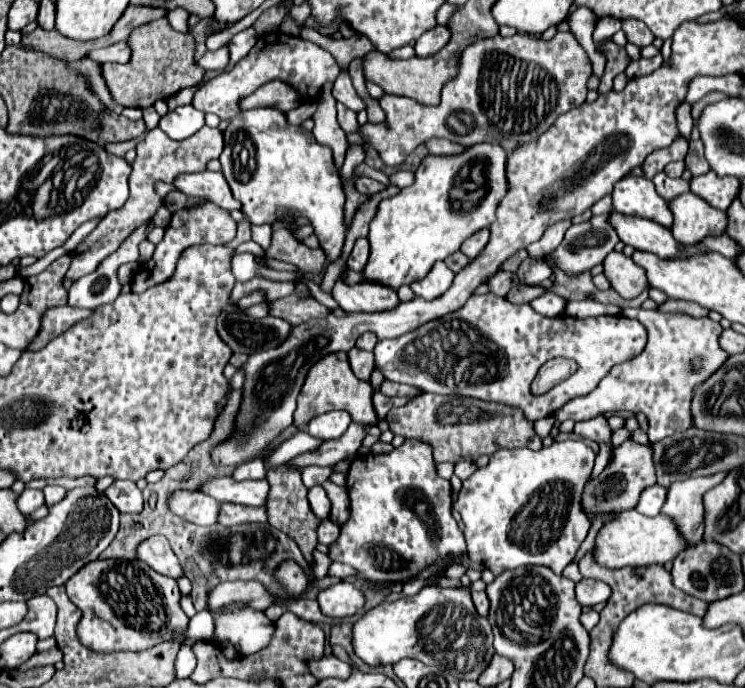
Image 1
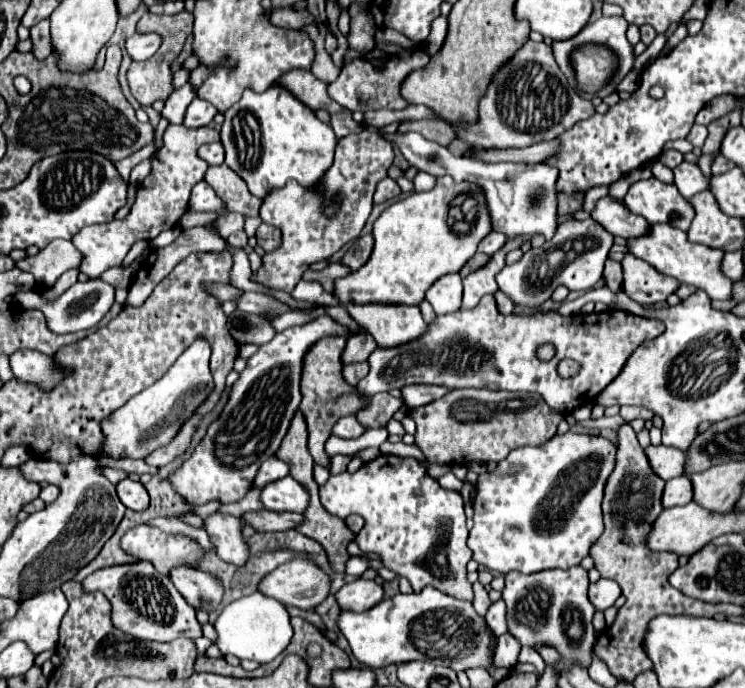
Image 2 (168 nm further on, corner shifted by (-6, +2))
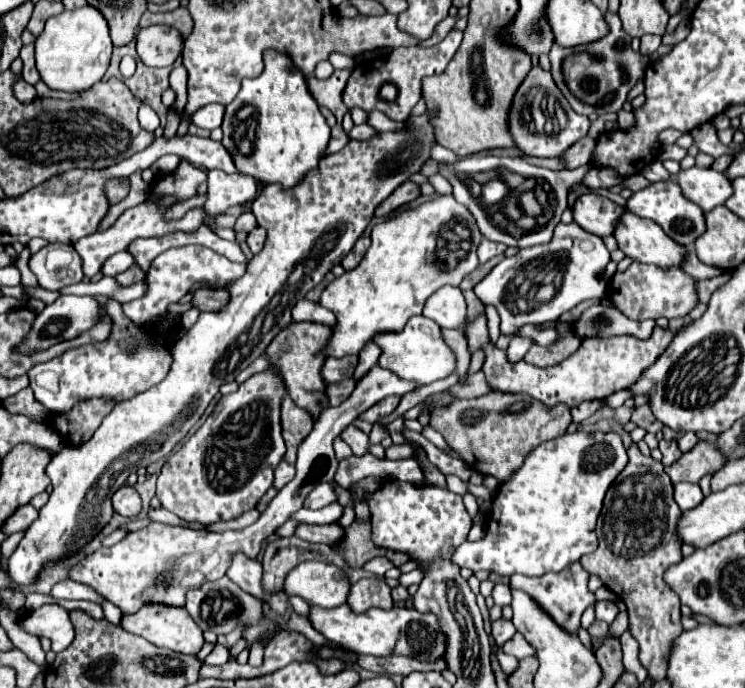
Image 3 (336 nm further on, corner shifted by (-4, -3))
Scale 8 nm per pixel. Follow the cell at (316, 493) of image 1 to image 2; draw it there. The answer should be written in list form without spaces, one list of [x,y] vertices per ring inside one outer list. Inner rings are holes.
[[[381,454],[365,462],[355,474],[343,472],[331,476],[319,486],[319,498],[327,512],[334,516],[363,516],[365,526],[355,538],[361,552],[377,554],[381,564],[395,572],[397,578],[407,578],[415,592],[433,586],[455,598],[473,598],[471,584],[465,578],[465,564],[473,552],[467,546],[469,530],[465,526],[463,498],[459,492],[441,488],[419,460]]]

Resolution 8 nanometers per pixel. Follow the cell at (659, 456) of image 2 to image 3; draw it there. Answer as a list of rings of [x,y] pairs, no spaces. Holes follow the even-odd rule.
[[[699,441],[689,453],[683,453],[683,457],[677,463],[665,467],[665,471],[673,479],[673,483],[681,483],[681,481],[699,483],[703,475],[717,473],[725,463],[727,463],[727,455],[721,453],[715,443]]]

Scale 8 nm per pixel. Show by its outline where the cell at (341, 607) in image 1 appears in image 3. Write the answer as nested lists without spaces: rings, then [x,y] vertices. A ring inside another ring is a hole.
[[[369,577],[353,583],[351,593],[347,603],[355,613],[365,613],[371,607],[381,607],[381,609],[391,609],[393,607],[393,597],[391,597],[391,587],[385,583],[383,577]]]

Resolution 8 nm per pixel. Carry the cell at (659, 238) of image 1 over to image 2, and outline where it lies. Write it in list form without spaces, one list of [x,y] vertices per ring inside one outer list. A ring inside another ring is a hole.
[[[605,196],[597,202],[591,216],[613,236],[621,236],[627,240],[645,236],[651,230],[651,224],[647,220],[631,214],[627,210],[627,206],[623,206],[623,202],[617,202],[609,196]]]

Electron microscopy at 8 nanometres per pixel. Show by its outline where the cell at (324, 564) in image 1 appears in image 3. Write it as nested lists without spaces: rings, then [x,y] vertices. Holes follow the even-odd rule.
[[[375,557],[375,559],[371,559],[367,565],[363,565],[365,571],[371,571],[371,573],[375,573],[375,575],[379,575],[379,577],[383,577],[385,571],[391,569],[391,567],[393,567],[393,563],[391,563],[387,557]]]

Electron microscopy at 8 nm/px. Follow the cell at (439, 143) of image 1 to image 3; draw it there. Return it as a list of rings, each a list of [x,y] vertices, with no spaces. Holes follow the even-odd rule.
[[[585,137],[581,141],[577,141],[573,147],[569,147],[569,151],[565,155],[561,155],[561,159],[567,163],[569,169],[577,169],[585,163],[589,163],[593,151],[595,151],[595,145],[597,141],[591,139],[591,137]]]

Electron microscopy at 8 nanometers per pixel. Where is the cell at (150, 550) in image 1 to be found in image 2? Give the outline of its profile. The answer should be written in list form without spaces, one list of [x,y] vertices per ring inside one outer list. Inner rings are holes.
[[[175,566],[169,576],[175,588],[191,606],[203,608],[207,612],[213,612],[219,606],[223,598],[223,588],[215,576],[191,566]]]

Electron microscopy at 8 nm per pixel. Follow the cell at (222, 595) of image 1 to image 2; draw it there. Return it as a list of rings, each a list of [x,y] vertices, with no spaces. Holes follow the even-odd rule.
[[[307,558],[291,560],[271,574],[267,574],[257,590],[269,598],[275,598],[283,606],[315,608],[325,600],[329,592],[329,578]]]

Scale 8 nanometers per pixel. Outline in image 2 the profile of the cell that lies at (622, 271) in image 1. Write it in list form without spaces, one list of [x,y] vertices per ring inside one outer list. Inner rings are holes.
[[[625,254],[621,266],[623,266],[623,292],[641,306],[665,302],[665,298],[673,294],[679,286],[675,278],[659,274],[649,262],[633,254]]]

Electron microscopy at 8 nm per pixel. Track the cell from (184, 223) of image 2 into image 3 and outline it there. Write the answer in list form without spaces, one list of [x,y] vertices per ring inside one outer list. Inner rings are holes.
[[[209,171],[209,197],[205,203],[205,211],[213,215],[223,215],[227,207],[239,207],[247,199],[251,199],[257,191],[255,179],[243,173],[223,173]]]

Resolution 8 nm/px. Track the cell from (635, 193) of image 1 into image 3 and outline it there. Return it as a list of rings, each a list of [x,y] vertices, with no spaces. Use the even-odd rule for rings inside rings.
[[[673,179],[653,183],[647,189],[633,193],[631,199],[627,201],[627,209],[633,211],[639,217],[655,221],[673,241],[681,243],[683,247],[693,247],[697,237],[701,237],[705,233],[705,213],[703,213],[703,209],[697,203],[689,201],[681,193],[681,187]]]

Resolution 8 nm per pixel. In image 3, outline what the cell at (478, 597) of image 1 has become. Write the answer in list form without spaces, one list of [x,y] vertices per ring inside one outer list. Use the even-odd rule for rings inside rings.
[[[497,619],[497,621],[493,621],[493,639],[495,639],[495,643],[497,643],[499,647],[503,647],[515,631],[517,631],[515,625],[513,625],[511,621],[507,621],[507,619]]]

